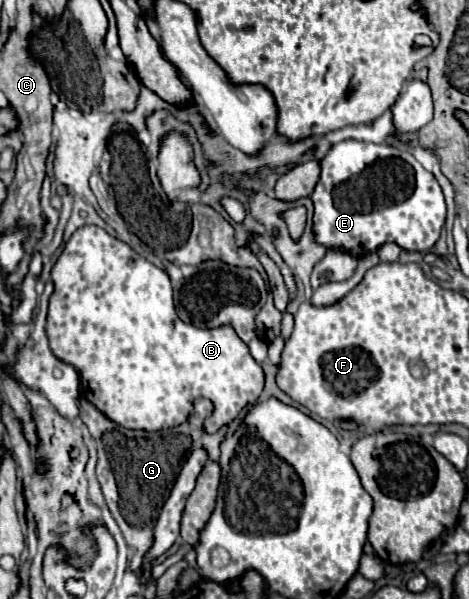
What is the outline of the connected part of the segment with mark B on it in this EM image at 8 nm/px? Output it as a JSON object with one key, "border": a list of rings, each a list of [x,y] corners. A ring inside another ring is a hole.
{"border":[[[82,226],[78,228],[70,240],[64,244],[64,250],[60,254],[60,258],[56,260],[54,268],[52,268],[52,280],[54,280],[54,292],[50,296],[50,304],[48,304],[48,340],[50,340],[50,348],[52,352],[72,364],[78,374],[80,380],[86,384],[88,392],[84,392],[84,396],[112,422],[116,422],[122,428],[130,428],[130,430],[148,430],[148,432],[156,432],[162,428],[172,428],[178,426],[182,422],[188,420],[194,400],[204,396],[210,398],[214,404],[214,414],[210,416],[210,434],[218,432],[222,426],[226,426],[230,420],[234,420],[248,404],[256,402],[262,388],[264,388],[264,372],[260,368],[260,364],[252,358],[248,346],[238,338],[238,334],[232,330],[232,326],[220,326],[220,328],[212,328],[212,330],[202,330],[196,328],[192,324],[184,324],[174,310],[174,302],[172,302],[172,286],[170,286],[170,278],[166,272],[162,272],[158,266],[154,266],[152,262],[148,262],[144,256],[136,254],[128,244],[124,244],[122,240],[110,236],[104,228],[98,226]]]}

